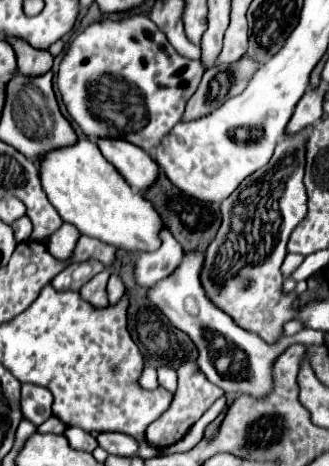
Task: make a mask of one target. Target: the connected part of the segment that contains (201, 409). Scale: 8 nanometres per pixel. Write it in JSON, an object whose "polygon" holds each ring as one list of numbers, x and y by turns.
{"polygon":[[186,361,186,365,182,365,182,367,178,369,178,391,176,391,176,395,172,397,170,407,168,407,156,421,152,421,152,423,148,425,148,429,146,429,146,439,148,439,148,443,154,445,154,447,158,447,158,449,164,449,164,447,170,447,170,445,178,443,178,441,188,433,188,429,190,429,190,427,212,407,212,403,214,403,218,397,222,397,222,395,224,395,224,391,218,389,218,385,214,385,214,383,210,383,210,381,206,379,206,375,198,369,196,361]]}

